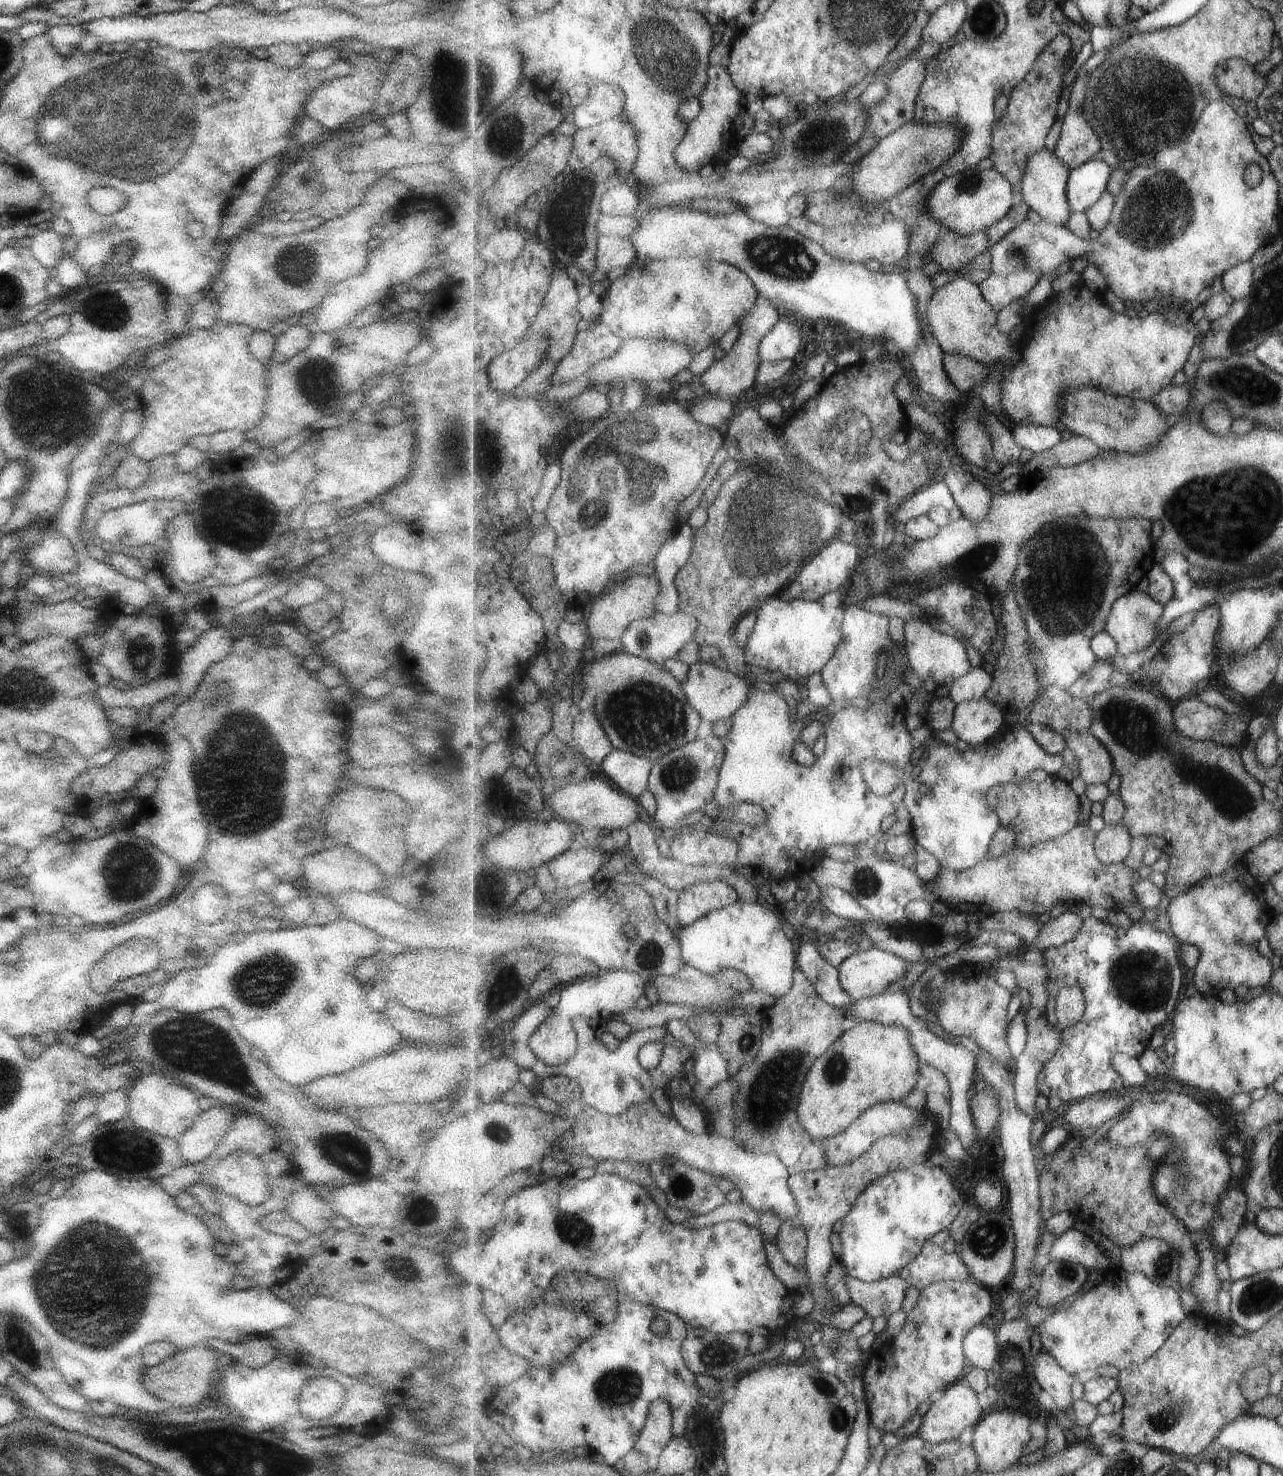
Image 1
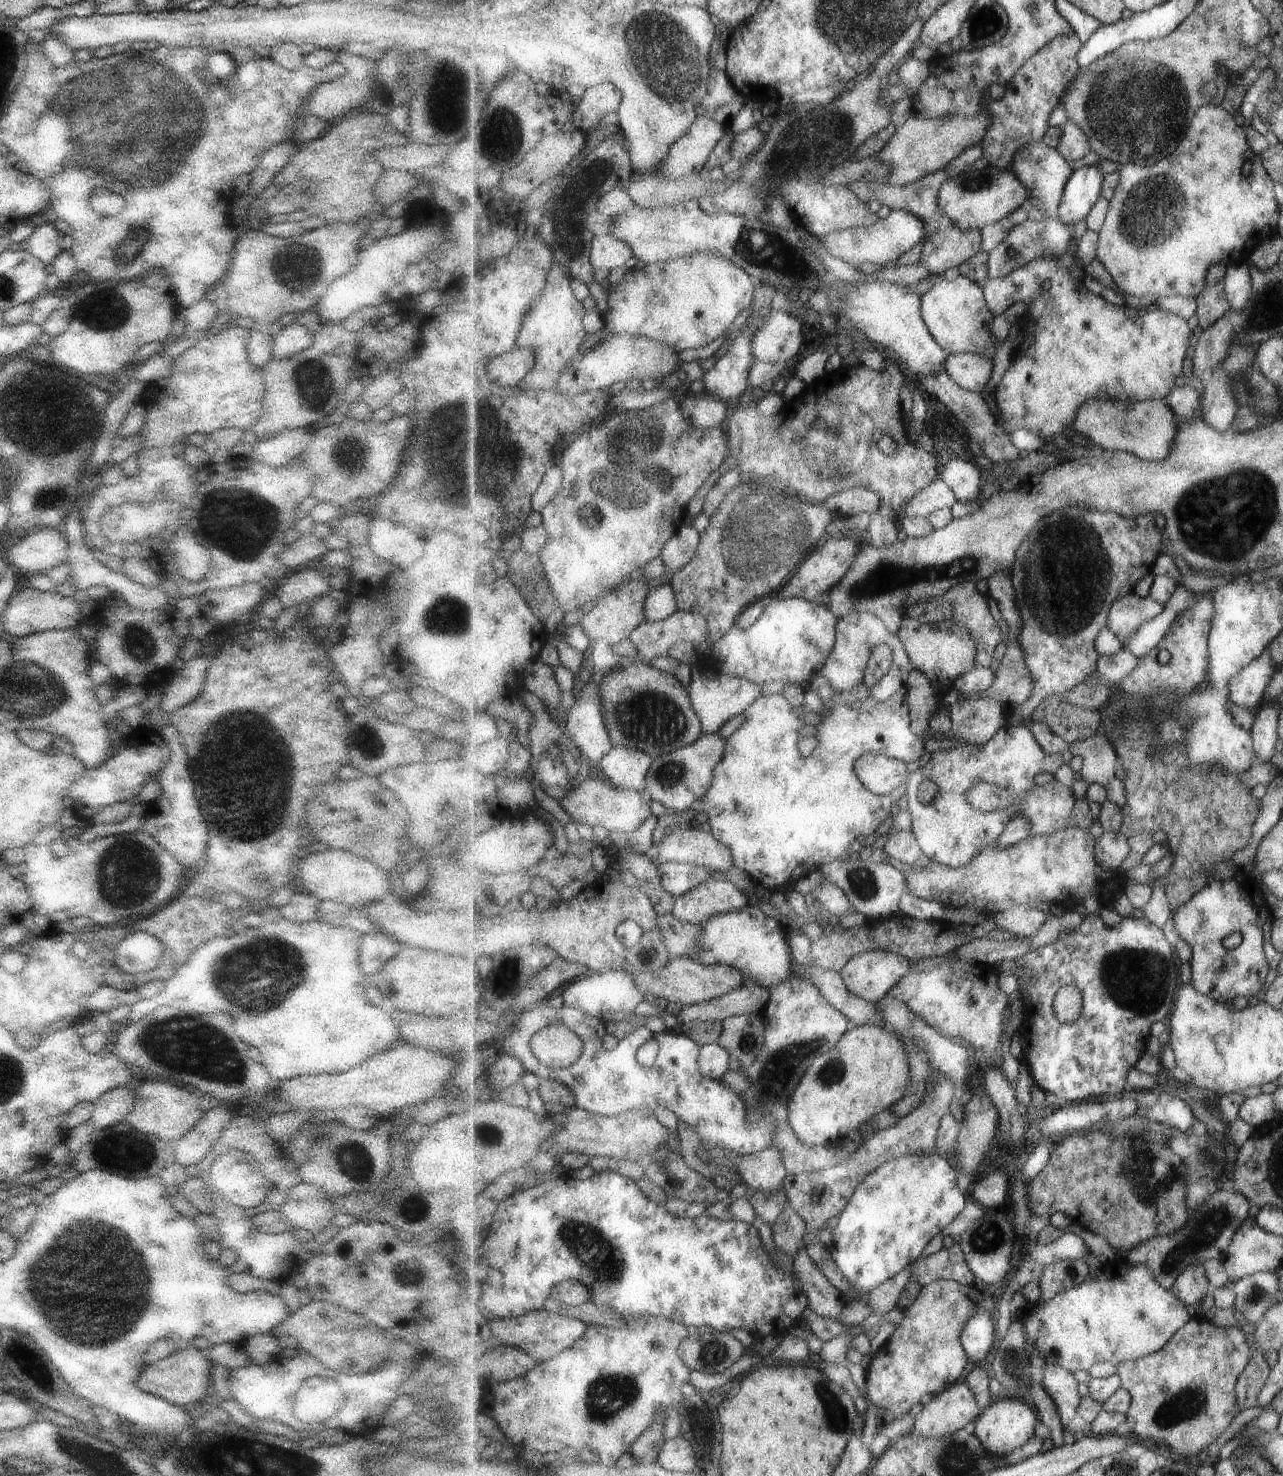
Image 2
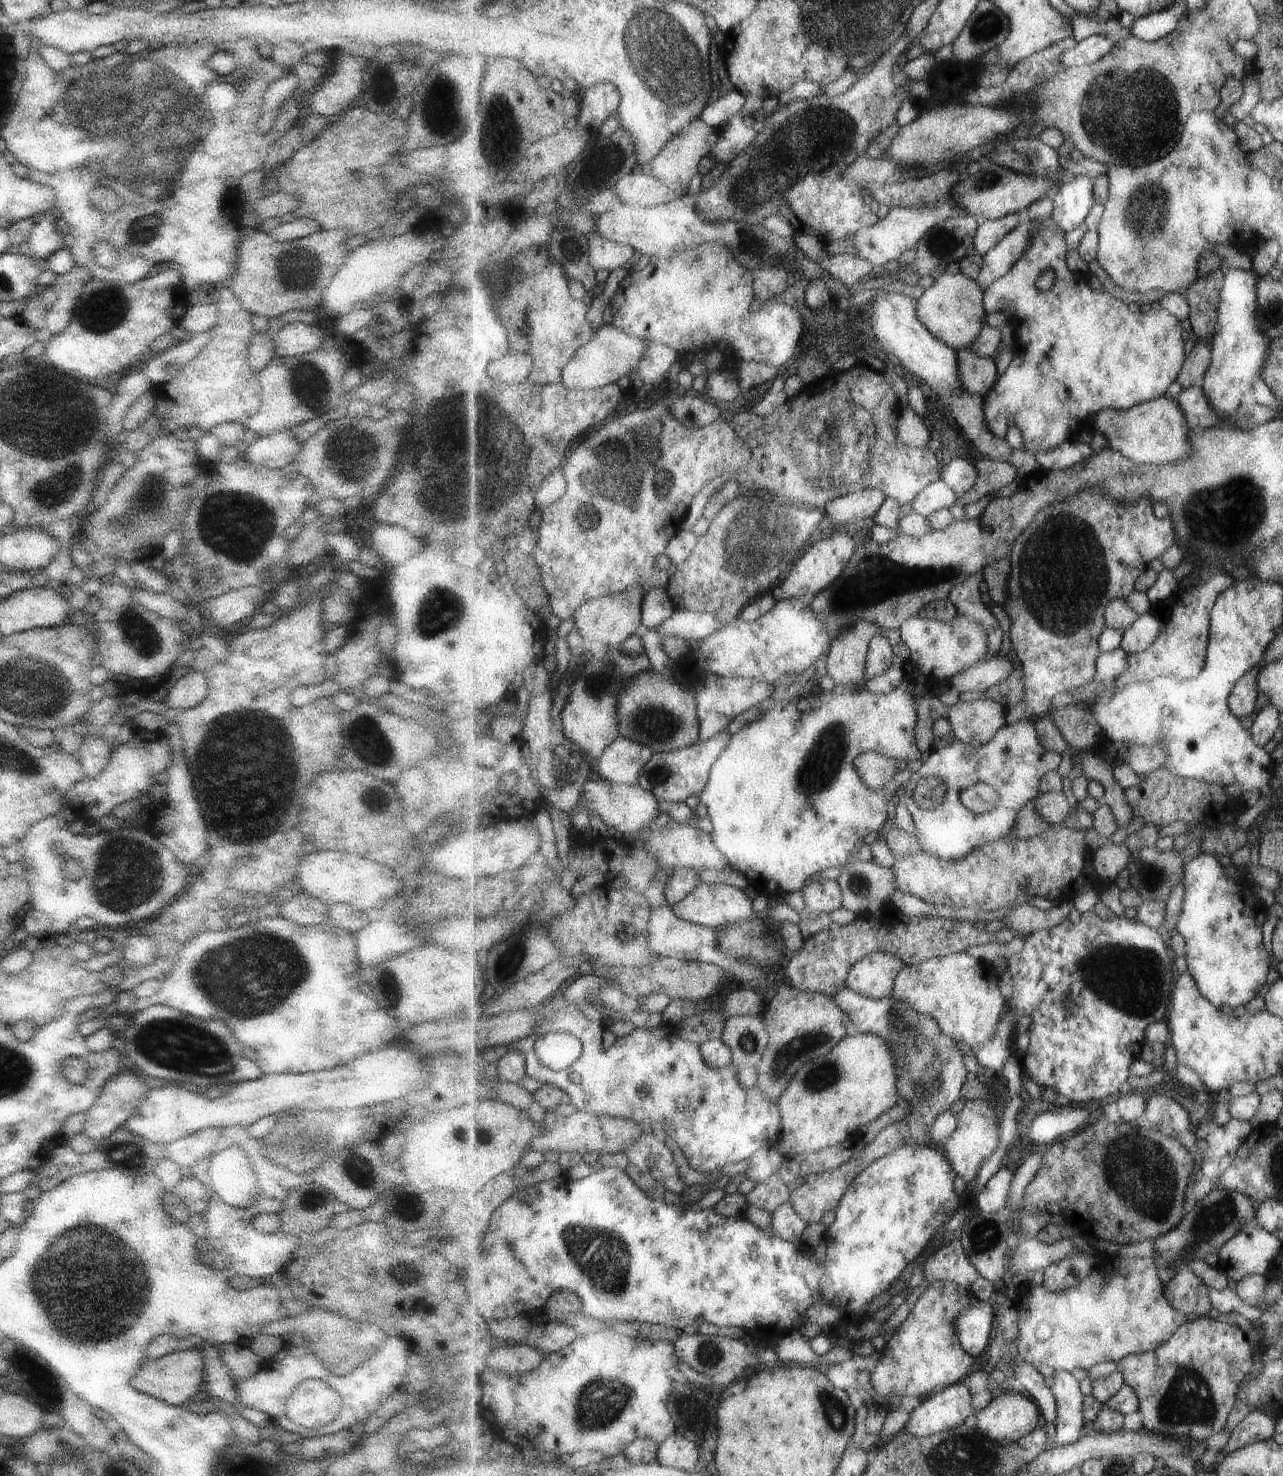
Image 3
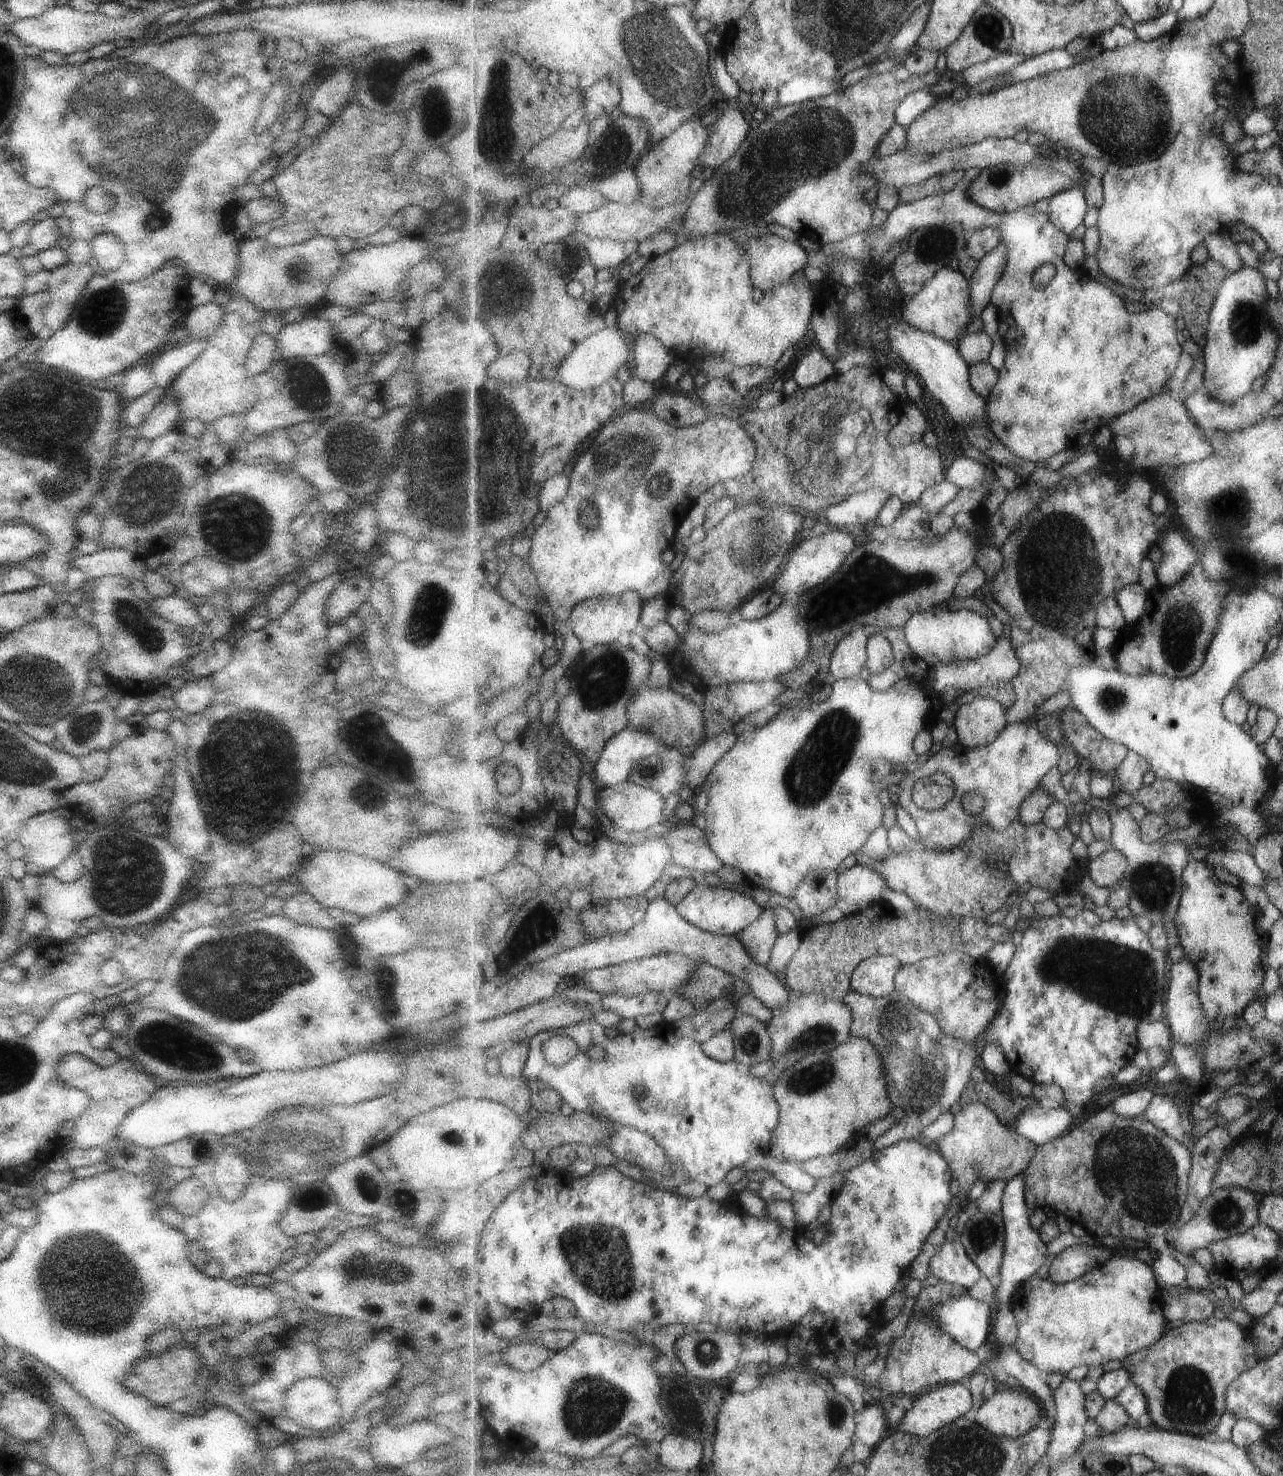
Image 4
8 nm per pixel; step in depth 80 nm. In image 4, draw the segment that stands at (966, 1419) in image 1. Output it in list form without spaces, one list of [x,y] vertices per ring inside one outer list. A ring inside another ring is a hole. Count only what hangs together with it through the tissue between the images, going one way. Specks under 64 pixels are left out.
[[[962,1382],[939,1385],[923,1395],[913,1397],[913,1406],[905,1412],[896,1428],[910,1435],[929,1436],[965,1416],[971,1410],[971,1406],[973,1406],[972,1392]]]

